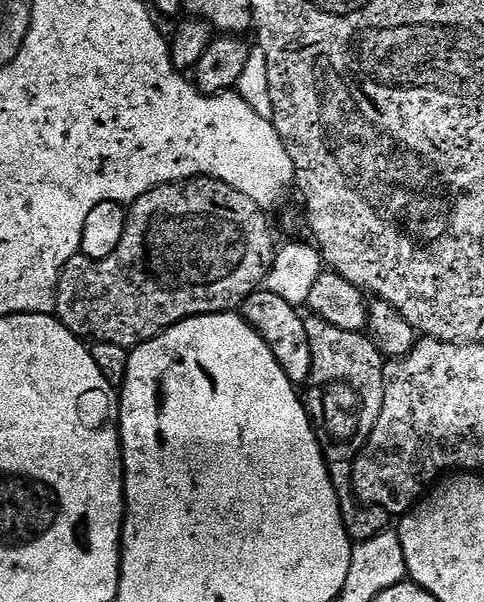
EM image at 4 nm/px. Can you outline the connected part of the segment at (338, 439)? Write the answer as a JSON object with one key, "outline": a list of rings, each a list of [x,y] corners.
{"outline":[[[313,316],[306,318],[308,344],[312,348],[310,377],[304,383],[304,401],[310,423],[318,437],[330,479],[336,488],[344,528],[355,542],[372,540],[391,525],[392,515],[379,506],[367,506],[354,496],[354,462],[366,446],[372,428],[384,404],[384,380],[382,353],[374,347],[374,341],[362,332],[348,332],[328,324],[328,320]]]}

